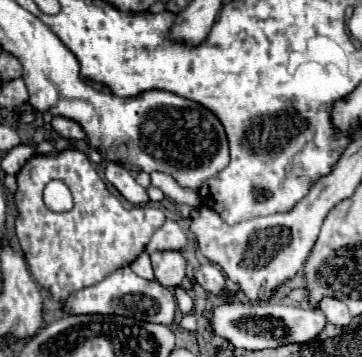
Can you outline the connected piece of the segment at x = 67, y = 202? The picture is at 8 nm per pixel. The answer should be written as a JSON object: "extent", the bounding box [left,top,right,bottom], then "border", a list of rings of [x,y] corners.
{"extent":[44,181,74,213],"border":[[[50,181],[46,185],[46,189],[44,189],[44,203],[54,213],[64,213],[64,211],[72,209],[72,205],[74,205],[72,193],[62,181]]]}

